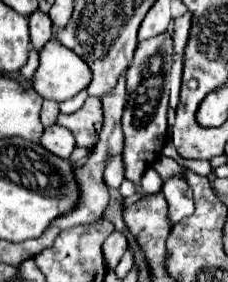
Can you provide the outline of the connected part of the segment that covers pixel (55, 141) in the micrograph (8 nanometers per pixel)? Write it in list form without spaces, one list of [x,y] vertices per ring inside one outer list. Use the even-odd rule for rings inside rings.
[[[51,125],[43,131],[43,137],[39,141],[49,153],[61,157],[61,159],[69,159],[71,151],[75,149],[75,139],[73,135],[61,127],[61,125]]]

